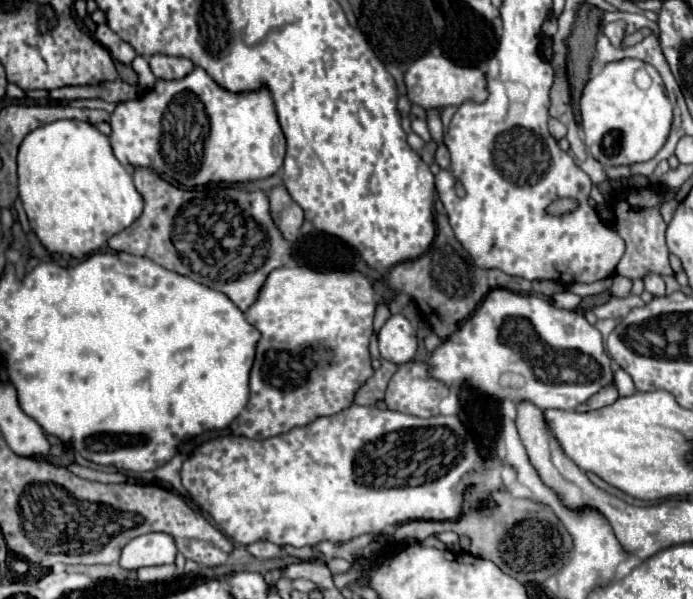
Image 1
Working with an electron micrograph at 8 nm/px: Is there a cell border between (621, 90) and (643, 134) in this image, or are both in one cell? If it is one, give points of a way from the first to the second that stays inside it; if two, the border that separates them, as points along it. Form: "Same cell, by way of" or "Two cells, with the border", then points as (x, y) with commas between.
Same cell, by way of (634, 118), (647, 133)

